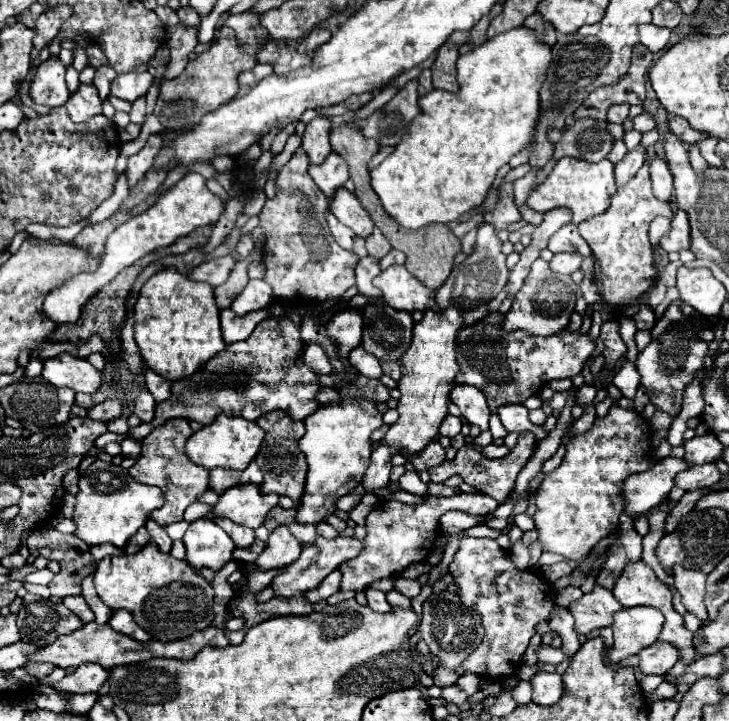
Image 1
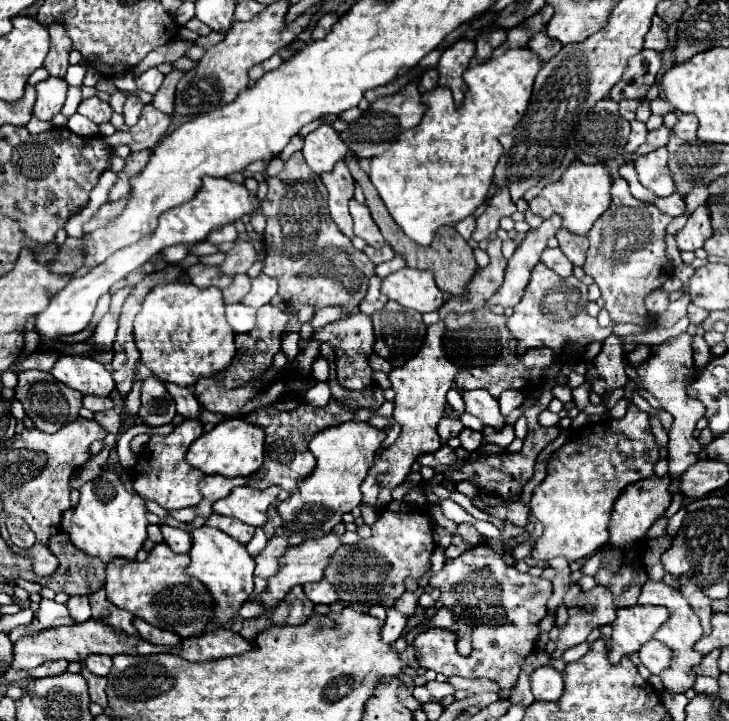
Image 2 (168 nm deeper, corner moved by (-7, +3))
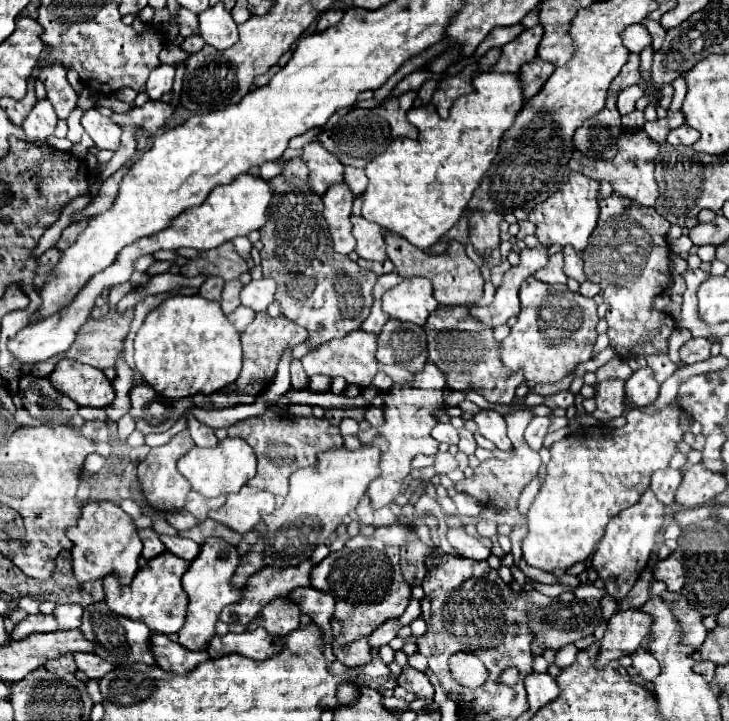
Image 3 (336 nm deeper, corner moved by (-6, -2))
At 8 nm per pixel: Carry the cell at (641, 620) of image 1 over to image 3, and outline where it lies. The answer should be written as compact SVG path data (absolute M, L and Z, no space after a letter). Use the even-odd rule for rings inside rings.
M617 611L609 623L607 631L599 643L601 651L595 659L595 667L605 667L613 659L621 659L623 655L631 655L639 649L645 635L651 631L653 617L643 611Z

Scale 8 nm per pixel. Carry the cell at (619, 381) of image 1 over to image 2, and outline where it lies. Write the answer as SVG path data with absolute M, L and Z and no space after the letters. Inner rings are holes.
M640 344L634 352L628 352L626 354L626 360L628 360L628 364L632 366L632 368L638 368L638 364L642 364L650 354L650 346L646 346L646 344Z

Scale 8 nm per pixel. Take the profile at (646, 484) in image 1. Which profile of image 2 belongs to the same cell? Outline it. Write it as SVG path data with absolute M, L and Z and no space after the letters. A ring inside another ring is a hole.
M654 476L648 480L640 480L636 484L630 484L630 488L626 488L614 504L614 510L610 516L610 540L608 540L610 548L604 552L602 568L598 570L594 580L596 580L596 584L604 584L612 590L618 608L632 606L638 600L640 586L646 580L646 574L642 570L642 558L640 558L642 540L644 540L644 534L648 532L648 528L654 524L654 520L658 516L662 516L664 510L670 506L670 500L672 500L672 496L668 492L670 482L672 482L672 476L664 476L664 478ZM628 568L632 568L632 574L622 572Z

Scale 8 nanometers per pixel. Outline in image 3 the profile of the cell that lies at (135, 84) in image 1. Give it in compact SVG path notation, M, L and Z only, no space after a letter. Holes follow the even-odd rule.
M159 65L159 69L155 69L147 81L147 95L151 99L159 99L163 93L171 91L173 77L175 77L175 65Z

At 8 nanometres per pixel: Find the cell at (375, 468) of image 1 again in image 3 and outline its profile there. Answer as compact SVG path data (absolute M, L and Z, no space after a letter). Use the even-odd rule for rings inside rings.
M367 495L359 501L355 513L357 513L357 521L359 521L361 525L371 525L371 523L373 523L373 509L371 509L371 501L369 501Z

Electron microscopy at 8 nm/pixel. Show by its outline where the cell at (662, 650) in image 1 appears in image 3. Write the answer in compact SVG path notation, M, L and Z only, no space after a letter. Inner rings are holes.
M637 649L633 655L633 669L647 681L653 681L655 675L659 675L661 667L659 667L659 661L649 653L649 651L643 651L643 649Z

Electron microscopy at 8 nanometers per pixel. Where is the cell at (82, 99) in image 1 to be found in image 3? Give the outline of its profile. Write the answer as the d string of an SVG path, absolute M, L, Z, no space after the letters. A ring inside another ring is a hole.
M95 107L89 109L81 119L83 129L93 139L93 143L99 149L111 149L115 151L121 143L121 129L113 121L109 121L105 115L101 115Z

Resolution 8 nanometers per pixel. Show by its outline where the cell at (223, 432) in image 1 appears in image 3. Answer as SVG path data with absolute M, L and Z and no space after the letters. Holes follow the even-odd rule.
M223 439L219 441L217 447L213 449L203 449L203 447L193 447L187 455L183 455L177 461L179 473L189 479L191 489L201 493L203 497L219 497L227 493L237 493L249 479L255 477L257 473L257 455L253 447L245 439Z

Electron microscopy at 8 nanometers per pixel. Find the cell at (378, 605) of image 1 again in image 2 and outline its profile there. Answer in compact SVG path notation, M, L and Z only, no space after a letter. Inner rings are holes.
M388 606L386 614L388 614L388 618L386 618L384 628L382 628L382 638L384 638L384 642L392 644L402 634L402 630L406 626L406 618L394 606Z

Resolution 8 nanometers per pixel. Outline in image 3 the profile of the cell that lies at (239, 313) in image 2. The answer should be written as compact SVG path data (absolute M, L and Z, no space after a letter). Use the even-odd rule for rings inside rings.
M239 305L231 315L229 315L229 321L235 325L235 329L241 333L251 321L255 319L255 311L253 309L247 309L245 305Z

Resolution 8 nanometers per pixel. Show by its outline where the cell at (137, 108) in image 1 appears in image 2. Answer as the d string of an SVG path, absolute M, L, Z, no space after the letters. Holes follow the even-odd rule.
M146 104L142 108L142 116L136 126L132 126L126 132L116 131L111 136L102 138L110 146L126 144L132 152L140 152L144 148L154 148L164 138L168 126L170 126L170 116L164 116L152 104Z

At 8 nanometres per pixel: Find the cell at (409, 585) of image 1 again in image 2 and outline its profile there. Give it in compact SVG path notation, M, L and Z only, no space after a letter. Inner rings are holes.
M406 590L404 596L398 598L398 602L394 602L394 606L404 614L404 616L410 616L414 610L416 610L416 594Z

